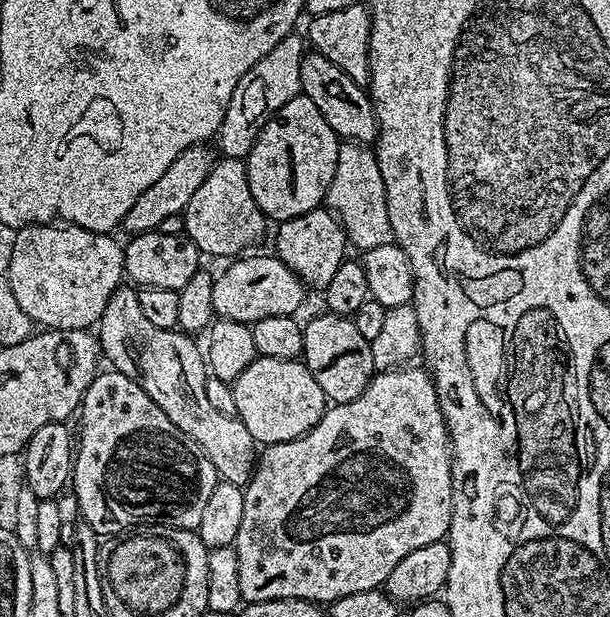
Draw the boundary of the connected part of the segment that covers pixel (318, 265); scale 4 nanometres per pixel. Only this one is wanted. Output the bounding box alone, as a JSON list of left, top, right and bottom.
[274,207,349,291]

